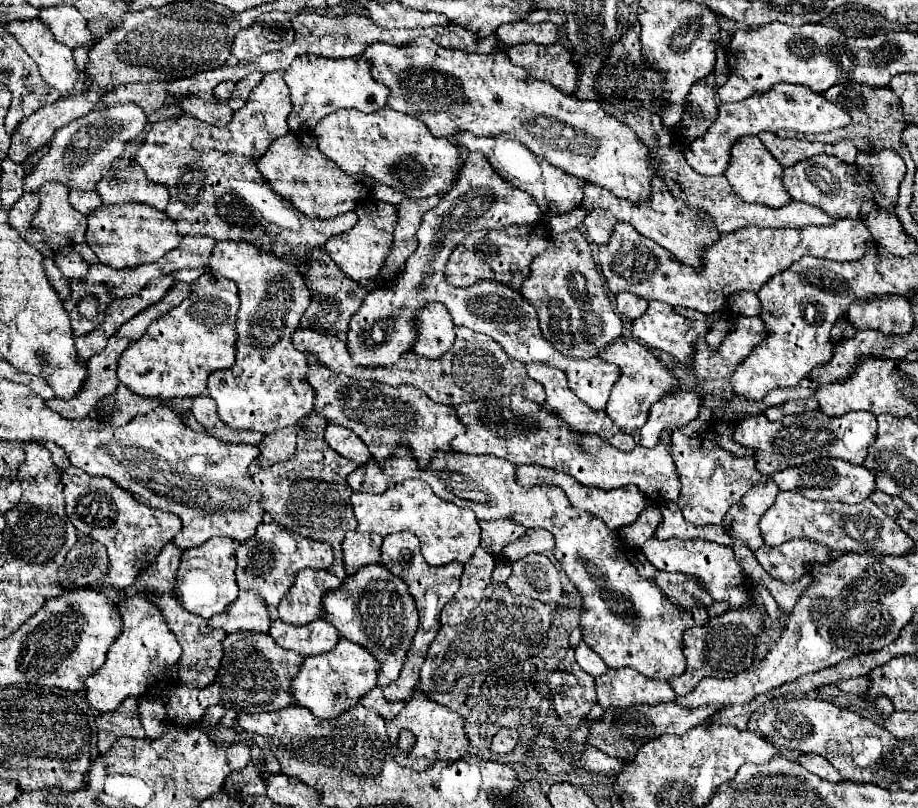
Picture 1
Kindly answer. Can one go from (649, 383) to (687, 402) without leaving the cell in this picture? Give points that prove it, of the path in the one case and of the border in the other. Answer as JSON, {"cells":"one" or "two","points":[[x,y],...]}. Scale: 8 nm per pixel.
{"cells":"two","points":[[640,430],[647,422],[651,407],[659,399],[668,394],[682,392]]}

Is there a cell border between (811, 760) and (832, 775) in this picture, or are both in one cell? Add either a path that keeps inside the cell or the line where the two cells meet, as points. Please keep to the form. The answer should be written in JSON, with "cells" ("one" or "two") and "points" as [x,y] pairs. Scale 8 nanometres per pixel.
{"cells":"one","points":[[832,773]]}

